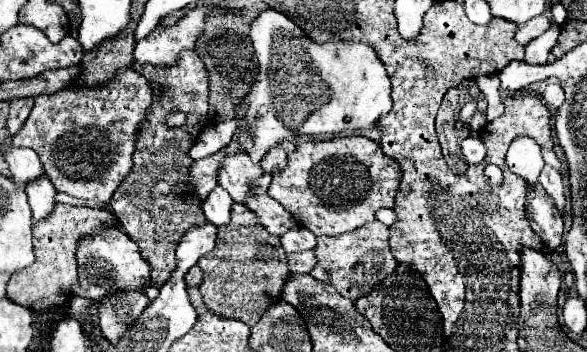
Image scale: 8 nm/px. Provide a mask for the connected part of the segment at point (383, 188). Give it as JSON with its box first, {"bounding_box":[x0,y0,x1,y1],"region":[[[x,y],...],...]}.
{"bounding_box":[268,137,400,235],"region":[[[338,137],[332,141],[300,143],[288,155],[288,167],[272,175],[268,187],[270,197],[276,199],[294,219],[320,235],[342,235],[366,223],[372,223],[376,211],[394,207],[394,197],[400,187],[400,165],[382,153],[382,147],[368,137]]]}

